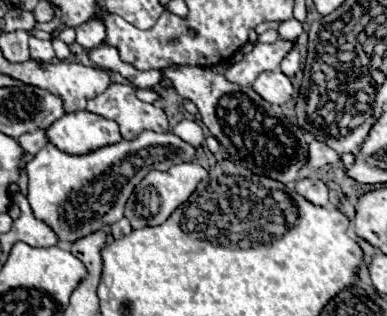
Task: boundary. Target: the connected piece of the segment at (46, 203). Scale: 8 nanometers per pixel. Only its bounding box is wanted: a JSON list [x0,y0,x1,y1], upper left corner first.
[20,130,194,244]

